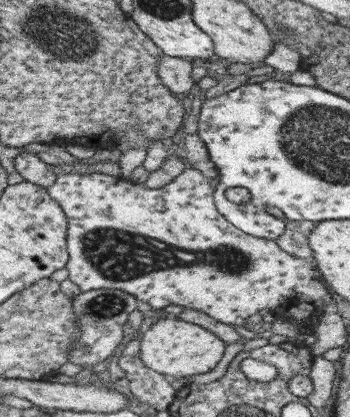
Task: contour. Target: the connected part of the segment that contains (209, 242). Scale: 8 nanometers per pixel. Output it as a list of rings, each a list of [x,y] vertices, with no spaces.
[[[188,165],[184,172],[180,173],[174,180],[165,184],[162,188],[150,189],[144,185],[139,185],[137,182],[130,183],[130,181],[121,178],[121,176],[112,176],[106,173],[91,173],[81,175],[79,173],[59,173],[54,184],[46,187],[50,198],[58,202],[62,210],[66,213],[68,228],[67,228],[67,251],[69,254],[66,270],[68,271],[68,278],[79,286],[81,292],[89,290],[100,289],[114,289],[123,290],[132,296],[135,296],[141,303],[141,306],[147,310],[158,311],[170,304],[177,304],[183,308],[192,308],[192,310],[201,310],[211,316],[212,318],[223,322],[227,325],[241,325],[244,326],[244,321],[252,314],[260,312],[260,310],[269,310],[273,312],[276,318],[283,317],[289,320],[305,321],[305,325],[314,325],[320,315],[327,309],[332,310],[332,296],[328,294],[326,286],[320,284],[318,280],[314,280],[314,268],[310,262],[302,260],[288,254],[283,248],[278,246],[275,240],[266,240],[265,238],[258,238],[250,236],[230,224],[218,212],[216,203],[214,203],[214,191],[210,185],[210,181],[206,178],[202,171]]]

